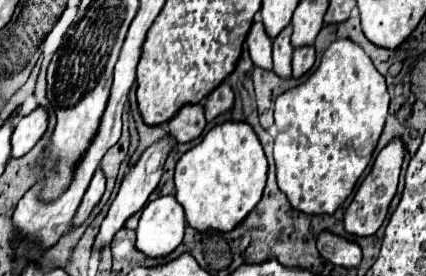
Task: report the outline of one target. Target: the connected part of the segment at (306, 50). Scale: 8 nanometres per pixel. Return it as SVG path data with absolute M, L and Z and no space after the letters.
M312 46L296 48L294 58L292 58L292 76L294 78L304 76L312 66L314 66L314 48Z

